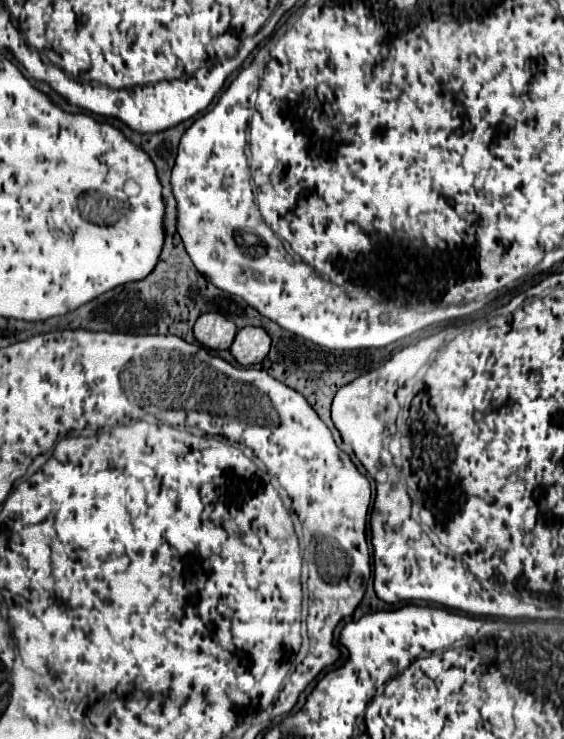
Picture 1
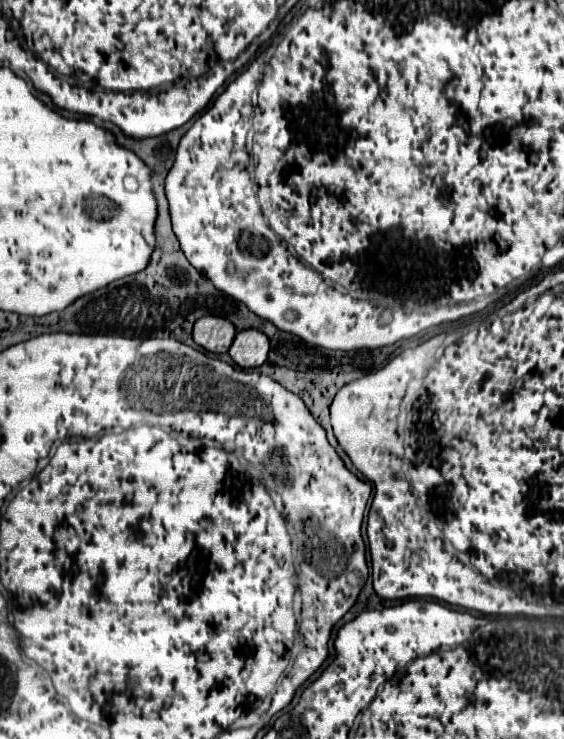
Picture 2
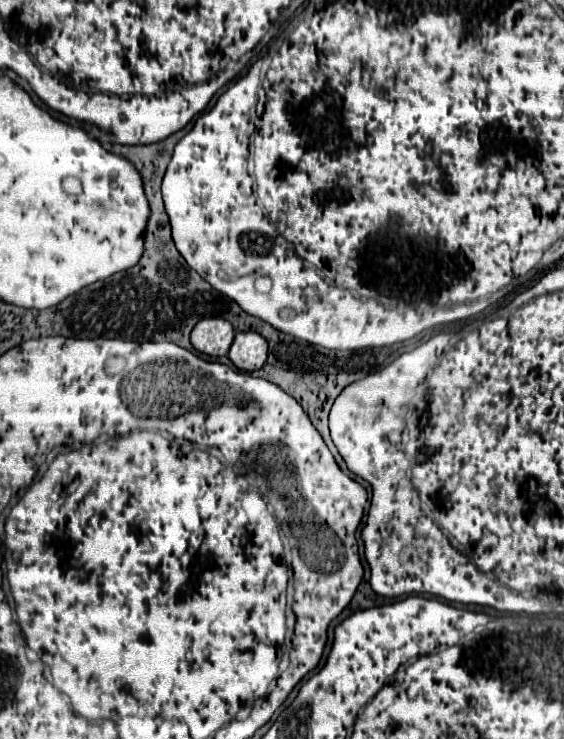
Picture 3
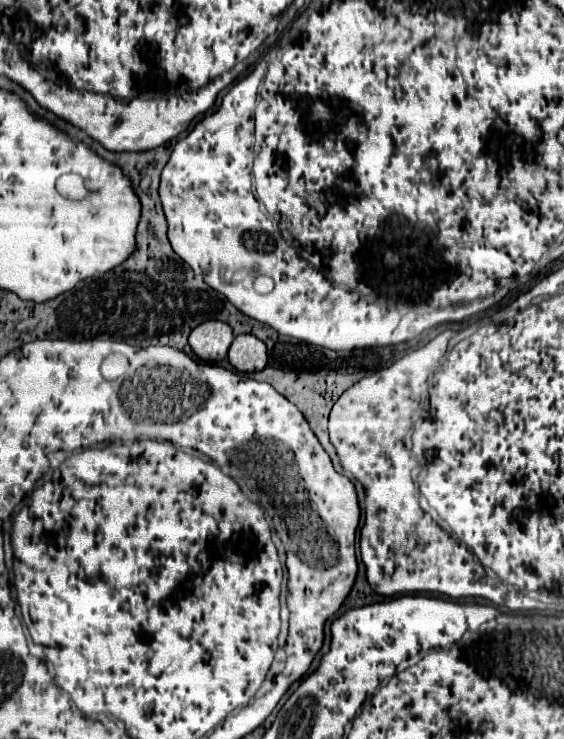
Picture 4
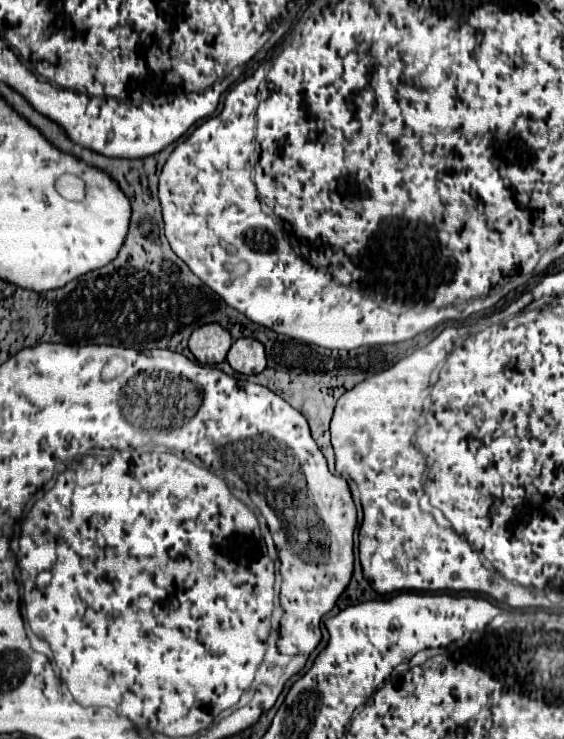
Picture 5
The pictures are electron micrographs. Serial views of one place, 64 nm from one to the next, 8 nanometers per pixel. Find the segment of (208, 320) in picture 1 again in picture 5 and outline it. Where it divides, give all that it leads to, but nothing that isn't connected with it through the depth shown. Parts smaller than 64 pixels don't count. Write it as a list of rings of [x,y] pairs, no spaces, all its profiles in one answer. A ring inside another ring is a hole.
[[[206,324],[196,328],[190,336],[190,352],[200,364],[220,364],[232,346],[232,336],[220,324]]]

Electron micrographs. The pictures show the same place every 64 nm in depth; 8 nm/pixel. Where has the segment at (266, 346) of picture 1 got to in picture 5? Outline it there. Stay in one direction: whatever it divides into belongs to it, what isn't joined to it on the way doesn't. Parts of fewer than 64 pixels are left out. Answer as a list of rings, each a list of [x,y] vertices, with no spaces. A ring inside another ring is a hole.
[[[240,338],[228,352],[228,364],[232,366],[232,370],[244,376],[260,374],[266,368],[264,346],[254,338]]]

